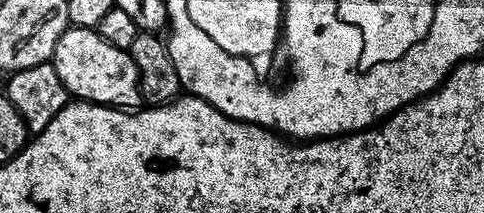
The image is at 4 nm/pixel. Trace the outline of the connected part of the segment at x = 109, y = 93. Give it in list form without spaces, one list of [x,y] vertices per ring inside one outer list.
[[[67,28],[61,39],[57,39],[53,64],[72,98],[112,107],[135,107],[140,104],[139,76],[130,52],[113,47],[113,43],[105,43],[96,30]]]

